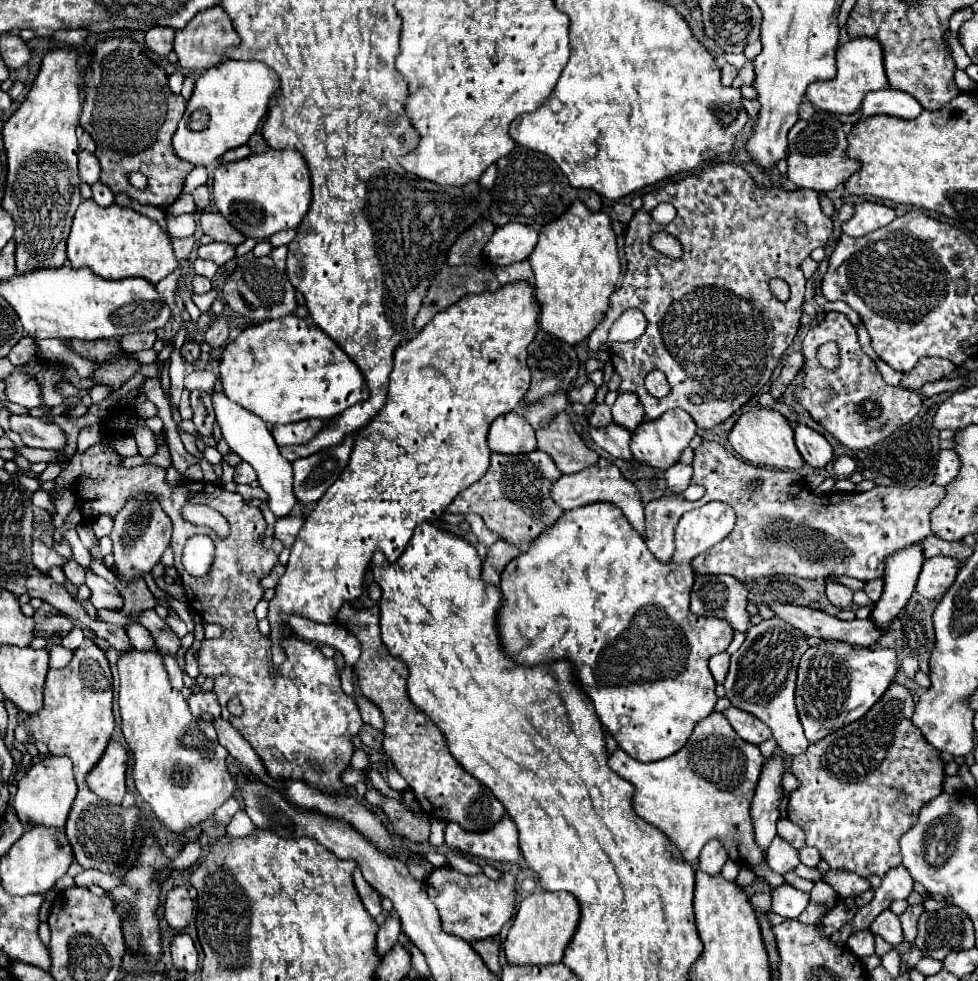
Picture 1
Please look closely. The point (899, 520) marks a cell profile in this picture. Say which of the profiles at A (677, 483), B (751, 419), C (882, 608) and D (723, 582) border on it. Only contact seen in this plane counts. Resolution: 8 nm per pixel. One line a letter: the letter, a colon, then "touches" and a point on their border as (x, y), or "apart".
A: touches (691, 474)
B: touches (764, 466)
C: touches (896, 552)
D: touches (723, 574)

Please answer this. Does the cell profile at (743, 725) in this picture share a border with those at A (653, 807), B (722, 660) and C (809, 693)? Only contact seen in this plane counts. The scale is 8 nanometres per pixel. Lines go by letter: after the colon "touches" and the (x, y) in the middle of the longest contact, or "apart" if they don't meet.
A: touches (736, 731)
B: apart
C: apart

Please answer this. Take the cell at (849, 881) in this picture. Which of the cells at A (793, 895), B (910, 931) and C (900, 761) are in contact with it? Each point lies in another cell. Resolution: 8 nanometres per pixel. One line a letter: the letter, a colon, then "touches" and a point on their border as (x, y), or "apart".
A: apart
B: apart
C: touches (854, 873)

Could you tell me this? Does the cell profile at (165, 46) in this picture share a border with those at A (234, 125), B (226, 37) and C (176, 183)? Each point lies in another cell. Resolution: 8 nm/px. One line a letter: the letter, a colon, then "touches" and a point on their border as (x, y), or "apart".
A: apart
B: touches (172, 39)
C: touches (151, 51)

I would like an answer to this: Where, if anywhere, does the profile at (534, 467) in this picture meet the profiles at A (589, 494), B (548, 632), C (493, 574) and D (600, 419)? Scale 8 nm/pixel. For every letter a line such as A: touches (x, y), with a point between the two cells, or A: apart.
A: touches (552, 497)
B: touches (541, 532)
C: touches (511, 544)
D: apart

